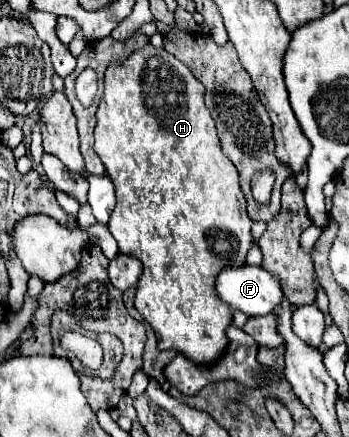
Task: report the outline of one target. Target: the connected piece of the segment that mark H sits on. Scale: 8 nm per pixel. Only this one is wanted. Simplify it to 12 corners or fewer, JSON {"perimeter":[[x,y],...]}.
{"perimeter":[[151,43],[103,77],[95,153],[135,307],[195,363],[251,219],[205,89]]}

